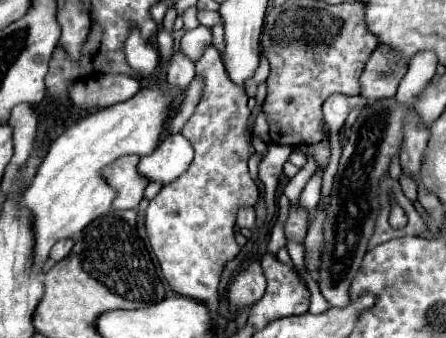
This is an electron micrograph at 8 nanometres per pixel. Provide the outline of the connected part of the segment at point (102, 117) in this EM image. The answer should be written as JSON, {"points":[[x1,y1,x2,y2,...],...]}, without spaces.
{"points":[[158,85,140,89,134,99,92,111,74,121,48,149,20,205,30,211,34,229,34,267,42,267,58,239,70,239,90,221,104,215,114,201,114,189,102,179,102,167,122,155,150,155,160,141,170,111,170,93]]}

